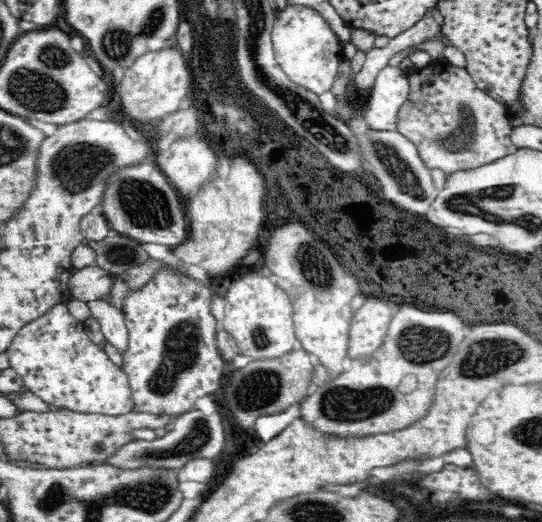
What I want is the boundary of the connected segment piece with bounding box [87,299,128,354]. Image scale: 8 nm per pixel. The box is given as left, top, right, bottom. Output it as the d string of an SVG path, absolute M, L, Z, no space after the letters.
M98 299L87 302L92 311L92 316L98 320L104 336L110 344L115 346L119 353L124 354L127 345L128 331L125 328L122 311L109 299Z

